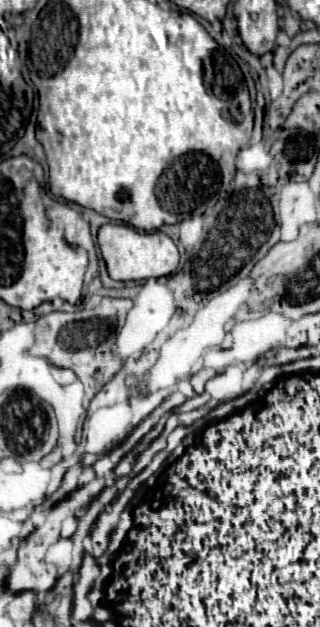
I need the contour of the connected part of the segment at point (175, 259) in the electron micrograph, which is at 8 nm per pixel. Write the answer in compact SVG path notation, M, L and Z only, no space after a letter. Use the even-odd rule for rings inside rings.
M103 224L97 232L101 256L113 280L147 280L171 276L179 266L179 252L175 242L163 232L137 232L127 224Z

